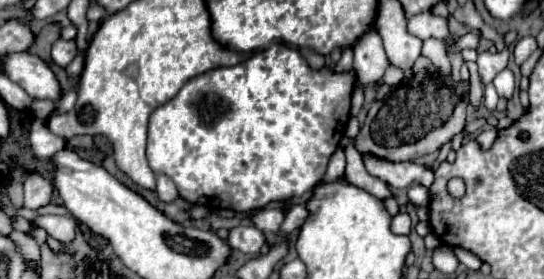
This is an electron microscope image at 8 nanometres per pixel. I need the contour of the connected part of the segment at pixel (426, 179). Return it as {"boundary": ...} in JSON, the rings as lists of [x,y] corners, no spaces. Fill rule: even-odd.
{"boundary":[[[362,155],[366,171],[382,181],[386,181],[390,187],[410,187],[412,183],[422,183],[426,189],[434,183],[434,173],[422,165],[416,165],[412,161],[402,163],[390,163],[388,159],[374,159],[374,155]]]}

